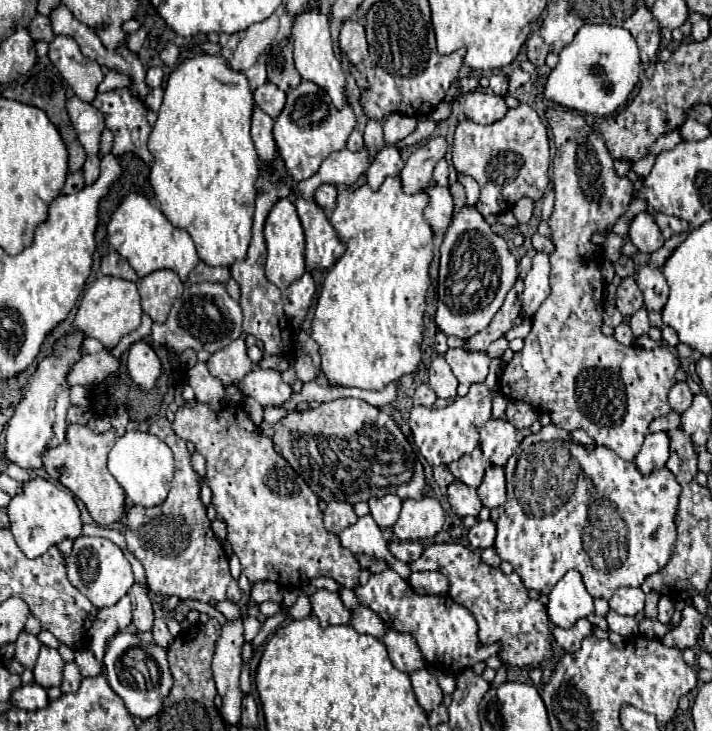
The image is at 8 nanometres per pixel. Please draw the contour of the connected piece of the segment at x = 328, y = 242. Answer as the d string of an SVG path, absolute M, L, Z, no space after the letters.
M296 199L298 217L306 235L304 259L308 269L330 269L346 251L344 241L338 237L336 229L330 225L330 219L318 207L316 201Z

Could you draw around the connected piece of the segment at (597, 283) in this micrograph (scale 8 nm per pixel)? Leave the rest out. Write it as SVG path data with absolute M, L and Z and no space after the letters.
M552 107L546 113L546 119L552 127L556 145L552 179L556 203L548 219L550 241L556 245L554 253L550 253L552 291L548 299L540 305L540 309L532 315L532 331L524 339L524 349L514 353L512 361L504 367L498 387L506 399L522 399L540 413L548 413L552 423L560 429L584 429L596 445L604 445L616 451L622 459L632 461L642 447L648 425L656 417L668 415L672 411L668 405L668 391L676 383L674 373L680 367L680 361L666 347L656 347L652 351L638 345L626 347L614 337L606 337L602 333L604 279L600 271L600 255L596 259L596 253L600 253L602 247L592 243L592 235L596 231L610 231L614 227L614 223L628 211L628 205L634 197L634 187L628 177L620 177L614 171L614 161L602 137L592 131L582 115L564 107Z

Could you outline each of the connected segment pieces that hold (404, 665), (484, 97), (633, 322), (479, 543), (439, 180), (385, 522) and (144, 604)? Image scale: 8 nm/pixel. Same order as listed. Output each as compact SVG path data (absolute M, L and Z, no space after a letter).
M388 629L386 637L382 641L384 641L390 661L396 669L400 669L404 673L414 673L414 671L426 667L426 661L410 633L400 633L400 631Z
M474 91L474 93L468 93L468 97L462 105L462 111L464 111L466 119L470 119L470 121L480 123L480 125L490 125L490 123L502 119L506 115L508 107L504 103L504 97L500 97L500 95L494 95L488 91Z
M646 307L638 309L638 311L630 317L630 327L632 327L632 331L634 331L636 337L648 333L648 329L650 329L650 321L648 321L648 311L646 311Z
M478 521L470 531L468 531L468 541L474 549L486 549L494 545L496 537L496 525L494 521Z
M442 159L436 169L434 169L434 185L442 185L442 187L448 187L448 163L446 159Z
M386 495L386 497L372 497L368 501L372 519L380 525L380 529L388 529L398 519L398 513L402 509L402 499L398 495Z
M134 583L130 589L130 599L132 599L132 625L138 631L152 631L154 615L152 615L152 601L148 599L148 593L142 585Z

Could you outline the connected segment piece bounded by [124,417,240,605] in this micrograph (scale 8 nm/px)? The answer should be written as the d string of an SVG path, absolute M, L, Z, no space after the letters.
M166 417L154 421L148 431L152 435L160 437L172 449L172 453L176 457L176 473L172 479L172 489L170 489L170 493L162 505L150 507L150 509L140 507L140 505L132 505L126 511L126 533L124 533L124 537L126 537L128 551L144 565L148 587L152 591L164 595L164 597L176 595L178 599L196 599L196 601L210 603L210 605L216 605L216 603L226 601L226 599L236 603L240 599L240 589L238 589L236 579L230 575L224 547L222 547L220 539L214 535L214 531L210 529L210 519L206 517L206 507L200 499L200 477L190 465L190 453L186 449L186 443L172 431L172 423Z

